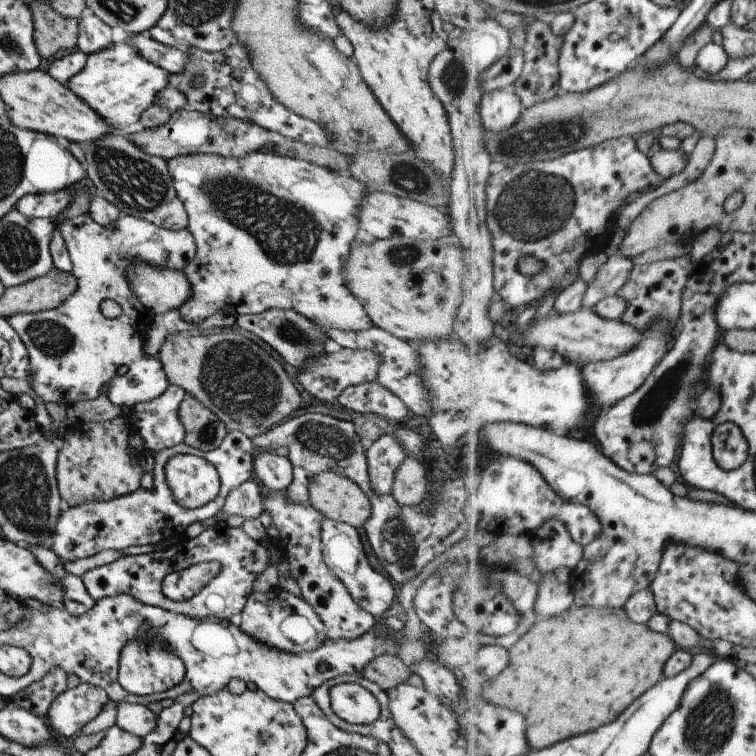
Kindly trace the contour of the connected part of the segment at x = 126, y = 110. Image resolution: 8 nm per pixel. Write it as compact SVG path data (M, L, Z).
M128 36L122 42L110 44L106 50L88 55L82 72L74 76L66 87L96 110L114 134L126 136L128 128L140 121L144 110L154 105L156 96L169 85L170 73L140 56L132 44L132 37Z

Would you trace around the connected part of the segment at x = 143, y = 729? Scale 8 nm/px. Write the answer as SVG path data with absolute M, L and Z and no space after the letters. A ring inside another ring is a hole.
M116 702L115 724L124 731L130 732L140 739L156 728L158 716L142 704Z

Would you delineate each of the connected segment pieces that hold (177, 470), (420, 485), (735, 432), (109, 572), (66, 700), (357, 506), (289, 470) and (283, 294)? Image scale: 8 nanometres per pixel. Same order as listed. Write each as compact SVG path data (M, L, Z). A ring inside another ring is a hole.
M172 456L166 464L165 476L176 502L184 508L205 506L220 493L221 482L216 468L198 456Z
M407 456L396 470L392 484L392 498L400 506L418 506L424 501L428 491L426 468L414 458Z
M736 423L720 424L714 433L715 458L726 471L737 470L750 458L751 446Z
M221 521L194 539L188 540L186 546L176 544L172 548L162 547L150 553L122 556L112 563L88 570L81 580L88 594L95 601L114 598L118 594L128 594L143 604L184 614L184 616L200 618L200 620L216 618L230 622L233 616L242 613L248 596L253 592L256 576L271 565L272 558L262 544L247 536L242 527L232 528ZM202 562L218 562L222 566L220 574L212 578L210 583L190 600L174 601L164 596L162 582L168 574Z
M81 683L72 690L67 689L63 694L60 694L53 700L52 706L48 710L48 723L50 730L59 734L60 736L66 736L66 738L72 738L74 735L78 735L83 727L91 722L102 712L104 704L108 702L109 697L107 693L98 686L92 686L92 684Z
M333 471L312 478L308 498L326 519L347 523L356 529L364 526L370 518L372 506L362 488Z
M258 450L252 460L252 468L254 476L268 491L286 491L293 482L293 465L286 456L275 451Z
M252 152L244 158L224 158L216 156L216 154L198 153L169 159L167 164L177 196L186 206L189 221L187 230L195 239L198 250L195 261L183 269L186 278L192 284L192 294L195 294L194 297L188 298L188 301L180 308L180 314L186 322L198 322L200 324L200 322L204 322L204 318L208 318L216 312L237 318L239 315L260 314L269 309L280 308L281 310L294 310L294 312L306 316L308 320L312 320L320 328L362 332L362 330L368 330L374 326L370 316L364 310L363 303L356 298L356 294L350 290L350 286L344 284L344 264L348 262L350 244L361 228L361 218L358 218L358 214L362 210L364 196L370 190L364 182L360 182L358 178L354 178L348 172L316 166L306 162L306 160L273 152Z

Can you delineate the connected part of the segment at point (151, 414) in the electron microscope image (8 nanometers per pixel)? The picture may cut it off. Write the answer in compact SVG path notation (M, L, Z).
M169 385L164 394L151 402L138 403L131 409L128 425L141 435L145 452L156 454L184 443L186 430L178 415L187 393L184 388Z

